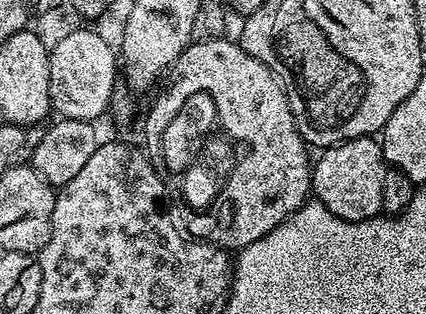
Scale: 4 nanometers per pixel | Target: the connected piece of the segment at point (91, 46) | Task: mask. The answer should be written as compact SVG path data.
M75 29L65 34L55 45L52 44L49 53L48 69L50 74L51 109L60 117L71 120L87 120L96 122L104 112L108 112L115 97L115 79L119 77L117 53L108 41L95 31Z

